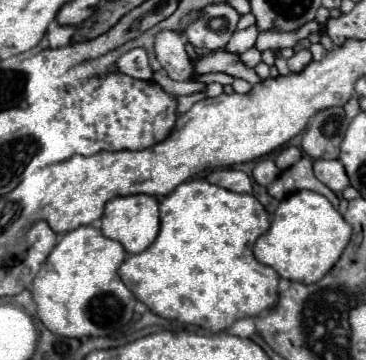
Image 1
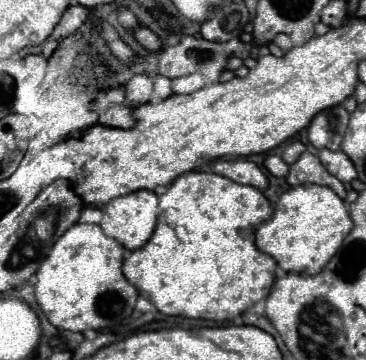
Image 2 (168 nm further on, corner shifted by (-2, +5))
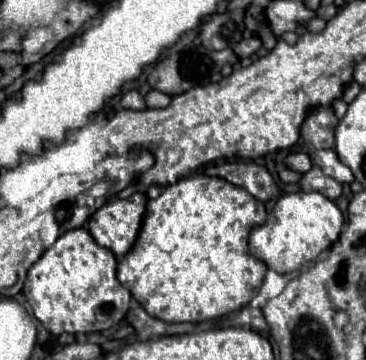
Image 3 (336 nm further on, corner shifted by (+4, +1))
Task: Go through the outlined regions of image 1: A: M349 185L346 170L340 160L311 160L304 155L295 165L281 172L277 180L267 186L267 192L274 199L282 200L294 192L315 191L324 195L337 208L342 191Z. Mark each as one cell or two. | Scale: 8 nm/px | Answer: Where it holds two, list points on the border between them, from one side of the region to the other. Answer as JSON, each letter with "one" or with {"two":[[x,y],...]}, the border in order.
{"A":{"two":[[313,160],[313,174],[339,195]]}}

